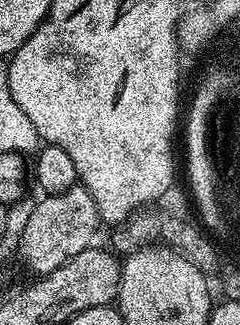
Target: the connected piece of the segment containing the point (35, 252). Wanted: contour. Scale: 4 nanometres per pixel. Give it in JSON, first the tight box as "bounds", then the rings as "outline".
{"bounds":[17,184,100,276],"outline":[[[81,184],[68,192],[48,194],[34,202],[28,216],[28,225],[22,229],[18,238],[17,257],[31,270],[31,275],[41,276],[60,268],[68,260],[80,256],[80,252],[95,245],[94,237],[98,234],[100,219],[92,196]]]}

